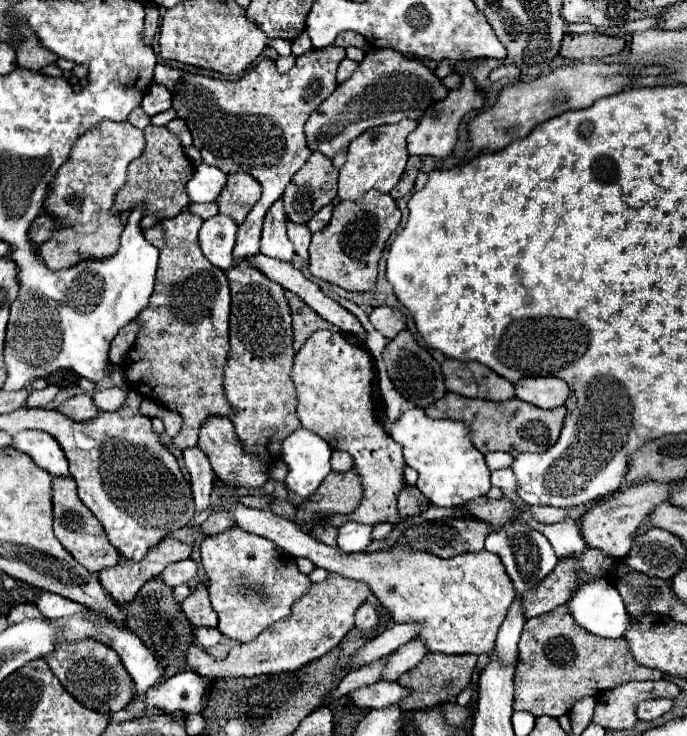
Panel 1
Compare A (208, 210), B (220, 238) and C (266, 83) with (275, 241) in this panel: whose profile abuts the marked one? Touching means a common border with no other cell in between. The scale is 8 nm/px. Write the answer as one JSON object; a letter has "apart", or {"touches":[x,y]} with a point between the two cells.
{"A":"apart","B":"apart","C":{"touches":[263,224]}}

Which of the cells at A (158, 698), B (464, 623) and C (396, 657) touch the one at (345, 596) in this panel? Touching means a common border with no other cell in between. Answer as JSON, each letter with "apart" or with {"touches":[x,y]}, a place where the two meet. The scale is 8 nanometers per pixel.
{"A":{"touches":[201,675]},"B":{"touches":[351,578]},"C":"apart"}

